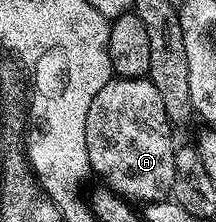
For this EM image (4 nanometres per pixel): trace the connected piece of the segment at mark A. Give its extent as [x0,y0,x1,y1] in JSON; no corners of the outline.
[85,77,177,204]

